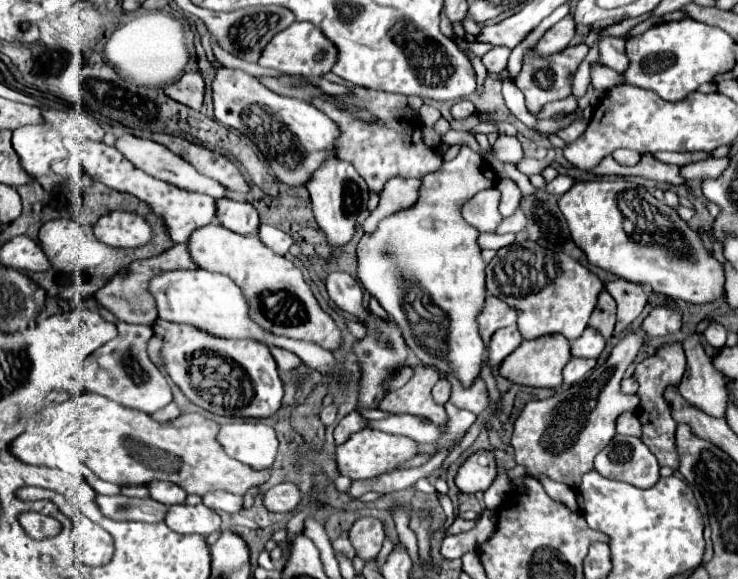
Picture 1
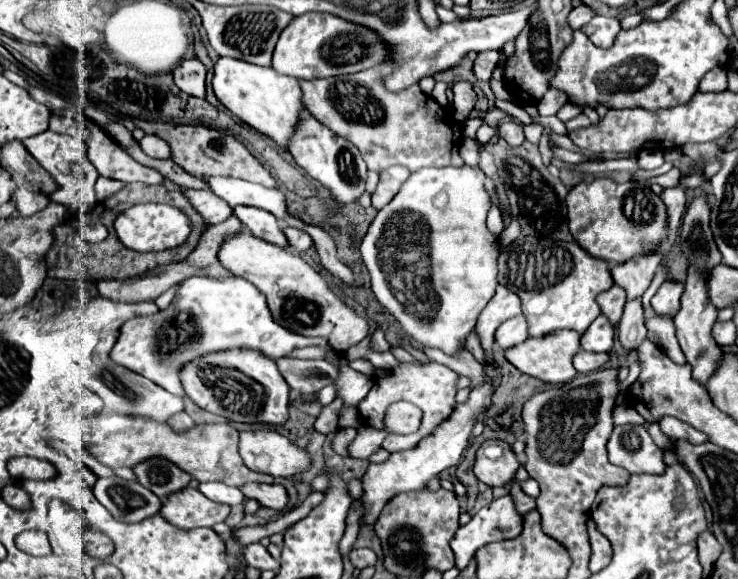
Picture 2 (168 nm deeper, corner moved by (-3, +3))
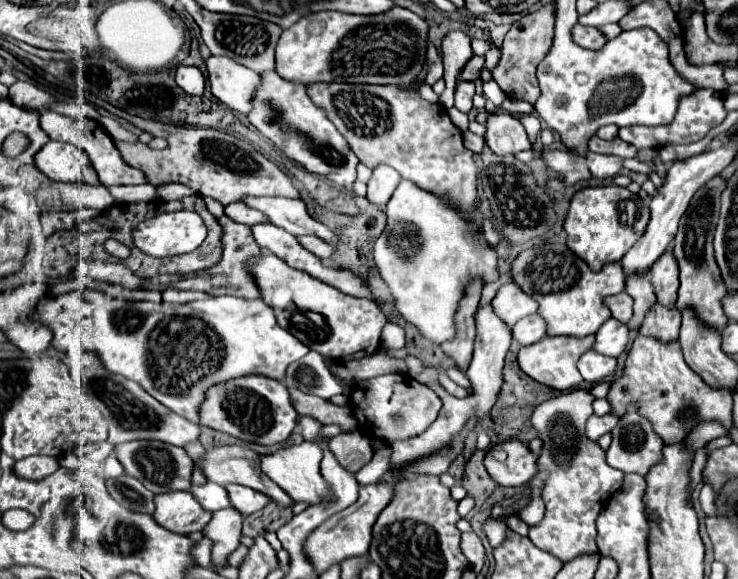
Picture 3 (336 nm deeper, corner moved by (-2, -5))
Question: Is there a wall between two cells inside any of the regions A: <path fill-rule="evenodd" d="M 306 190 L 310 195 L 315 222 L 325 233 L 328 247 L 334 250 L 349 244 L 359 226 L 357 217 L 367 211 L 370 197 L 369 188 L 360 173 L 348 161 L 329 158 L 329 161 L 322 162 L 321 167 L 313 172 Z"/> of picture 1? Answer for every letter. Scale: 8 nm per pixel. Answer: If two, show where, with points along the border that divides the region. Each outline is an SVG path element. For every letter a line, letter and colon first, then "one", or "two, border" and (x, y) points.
A: one

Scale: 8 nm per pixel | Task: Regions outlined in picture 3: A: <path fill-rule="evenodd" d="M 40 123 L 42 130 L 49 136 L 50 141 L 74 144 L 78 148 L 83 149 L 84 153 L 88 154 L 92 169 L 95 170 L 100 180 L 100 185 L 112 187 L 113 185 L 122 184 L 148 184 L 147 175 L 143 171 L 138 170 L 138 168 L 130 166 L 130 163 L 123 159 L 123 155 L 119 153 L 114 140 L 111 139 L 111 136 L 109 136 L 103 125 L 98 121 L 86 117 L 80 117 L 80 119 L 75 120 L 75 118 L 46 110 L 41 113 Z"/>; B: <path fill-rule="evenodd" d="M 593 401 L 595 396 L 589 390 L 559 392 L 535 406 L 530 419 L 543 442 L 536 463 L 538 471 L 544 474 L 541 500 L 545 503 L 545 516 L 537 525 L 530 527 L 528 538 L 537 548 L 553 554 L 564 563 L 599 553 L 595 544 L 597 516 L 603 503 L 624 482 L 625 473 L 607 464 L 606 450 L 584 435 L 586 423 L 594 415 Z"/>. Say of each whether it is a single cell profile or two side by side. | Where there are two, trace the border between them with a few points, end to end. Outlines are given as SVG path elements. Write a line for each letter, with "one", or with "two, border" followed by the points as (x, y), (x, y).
A: one
B: one

